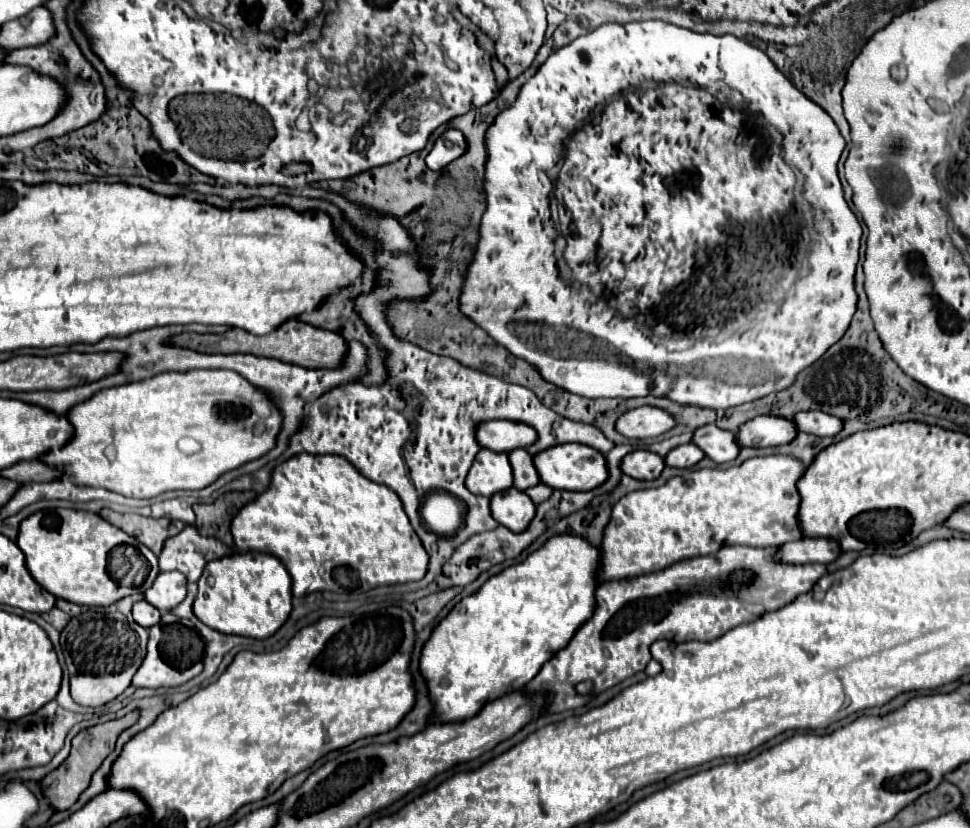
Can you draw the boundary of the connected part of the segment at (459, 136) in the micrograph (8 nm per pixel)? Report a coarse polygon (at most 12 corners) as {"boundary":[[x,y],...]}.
{"boundary":[[446,130],[426,156],[430,170],[442,170],[466,152],[460,130]]}

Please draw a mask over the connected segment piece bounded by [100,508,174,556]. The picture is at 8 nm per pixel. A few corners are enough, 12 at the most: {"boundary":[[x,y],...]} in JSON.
{"boundary":[[118,514],[100,516],[138,538],[156,556],[174,532],[168,518]]}

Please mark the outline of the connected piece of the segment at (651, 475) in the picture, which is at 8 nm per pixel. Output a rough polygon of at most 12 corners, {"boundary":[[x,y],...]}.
{"boundary":[[648,450],[630,452],[622,472],[636,480],[656,480],[664,458]]}

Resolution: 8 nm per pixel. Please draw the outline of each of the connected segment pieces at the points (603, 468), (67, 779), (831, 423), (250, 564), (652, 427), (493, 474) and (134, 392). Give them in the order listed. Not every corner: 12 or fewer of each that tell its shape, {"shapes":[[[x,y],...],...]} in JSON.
{"shapes":[[[560,444],[534,456],[550,488],[588,492],[608,480],[604,454]],[[138,712],[86,728],[70,760],[40,782],[56,812],[68,810]],[[800,412],[794,422],[800,432],[836,436],[840,418],[824,412]],[[266,552],[206,564],[194,614],[270,638],[292,612],[290,574]],[[656,406],[622,414],[616,430],[626,438],[656,438],[676,416]],[[482,448],[468,472],[472,494],[512,486],[508,454]],[[232,370],[160,374],[70,410],[62,478],[200,490],[284,420]]]}

